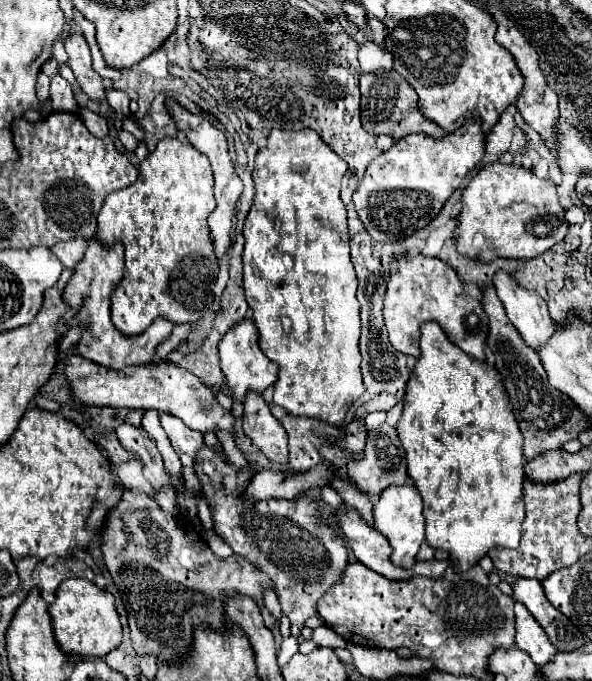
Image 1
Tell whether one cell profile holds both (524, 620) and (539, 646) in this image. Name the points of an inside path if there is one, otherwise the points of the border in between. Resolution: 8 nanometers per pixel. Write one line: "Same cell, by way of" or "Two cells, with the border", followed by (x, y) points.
Same cell, by way of (534, 633)

